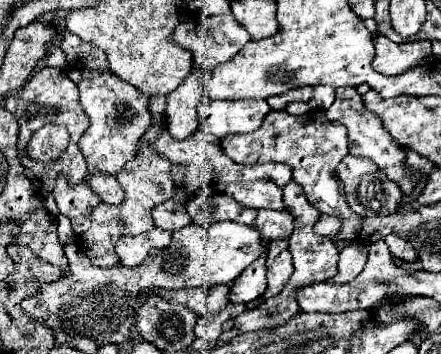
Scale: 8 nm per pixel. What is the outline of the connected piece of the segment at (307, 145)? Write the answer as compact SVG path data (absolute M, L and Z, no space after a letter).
M316 109L300 117L292 117L284 111L270 111L264 123L252 133L232 133L222 139L224 153L242 165L278 161L292 167L294 181L302 185L304 195L312 207L324 215L334 215L342 219L342 227L334 241L356 241L362 231L362 217L356 215L346 201L342 191L342 181L336 175L336 165L348 155L346 127L334 125L326 119L326 113Z

